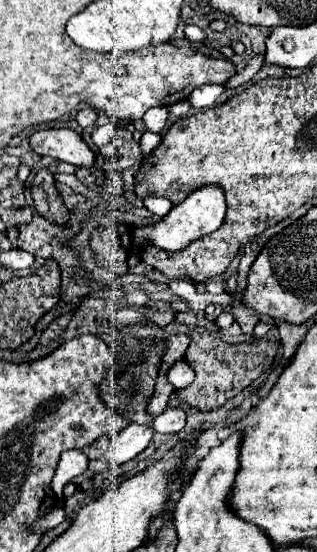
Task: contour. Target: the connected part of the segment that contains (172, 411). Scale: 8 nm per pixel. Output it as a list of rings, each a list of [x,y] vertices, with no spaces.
[[[168,407],[154,419],[156,433],[180,433],[186,425],[186,413],[180,407]]]

